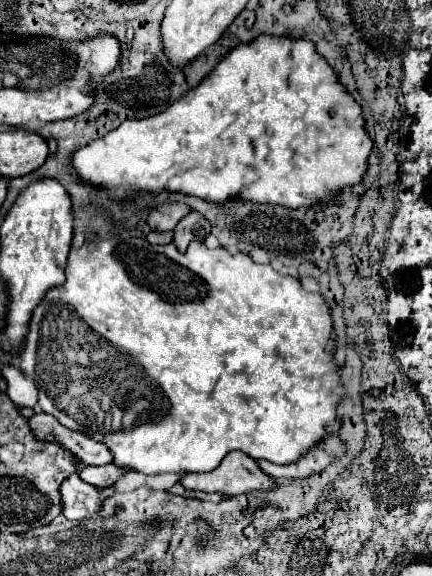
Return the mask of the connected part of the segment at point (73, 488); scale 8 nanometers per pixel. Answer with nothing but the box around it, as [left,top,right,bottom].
[62,473,102,519]

